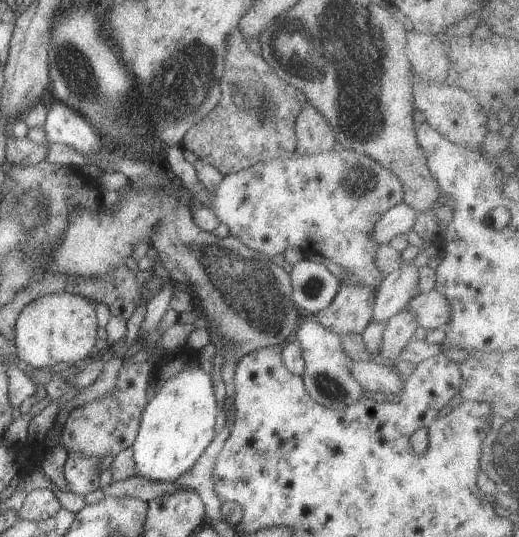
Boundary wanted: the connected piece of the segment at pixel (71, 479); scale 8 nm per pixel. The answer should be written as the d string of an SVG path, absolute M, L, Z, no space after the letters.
M82 453L68 454L63 468L68 491L85 496L99 489L101 461L98 457L86 457Z

